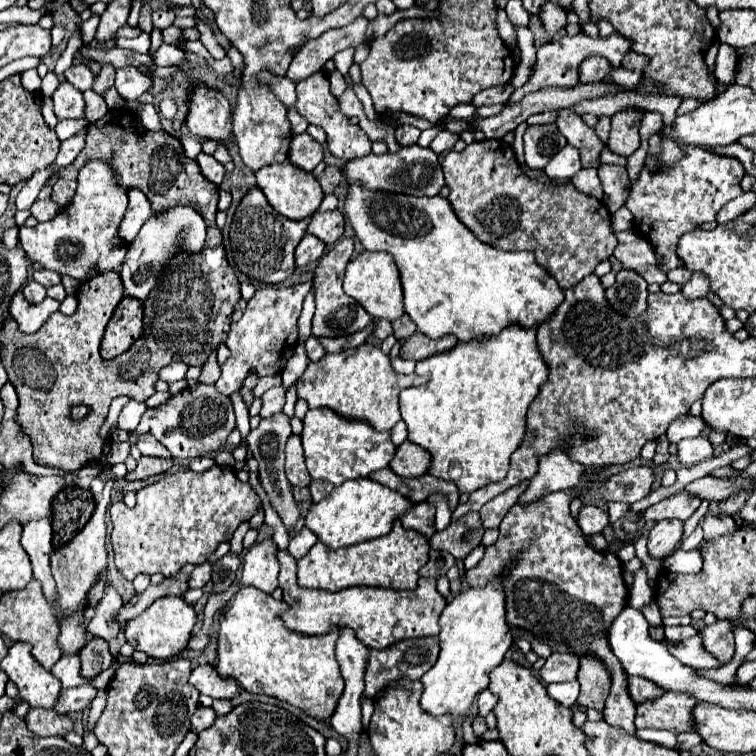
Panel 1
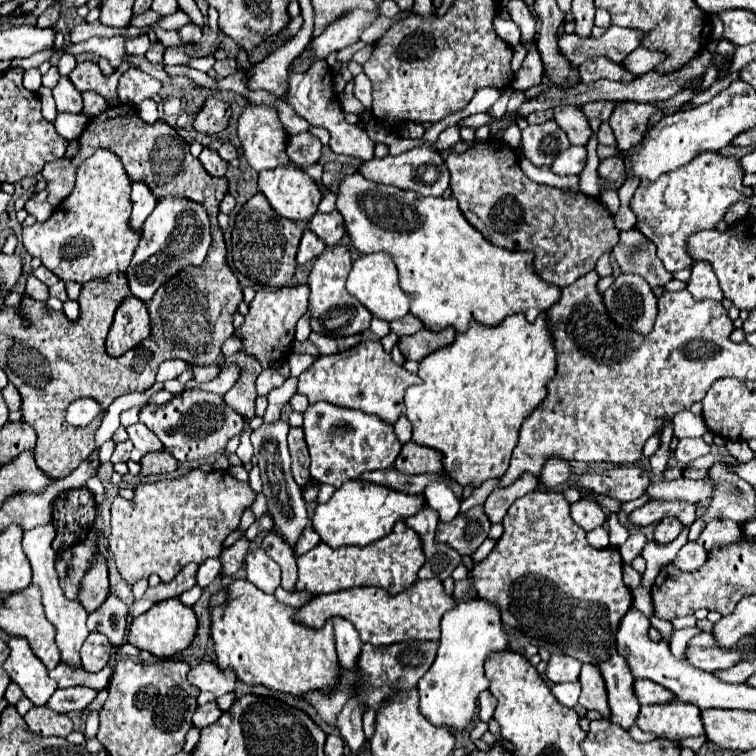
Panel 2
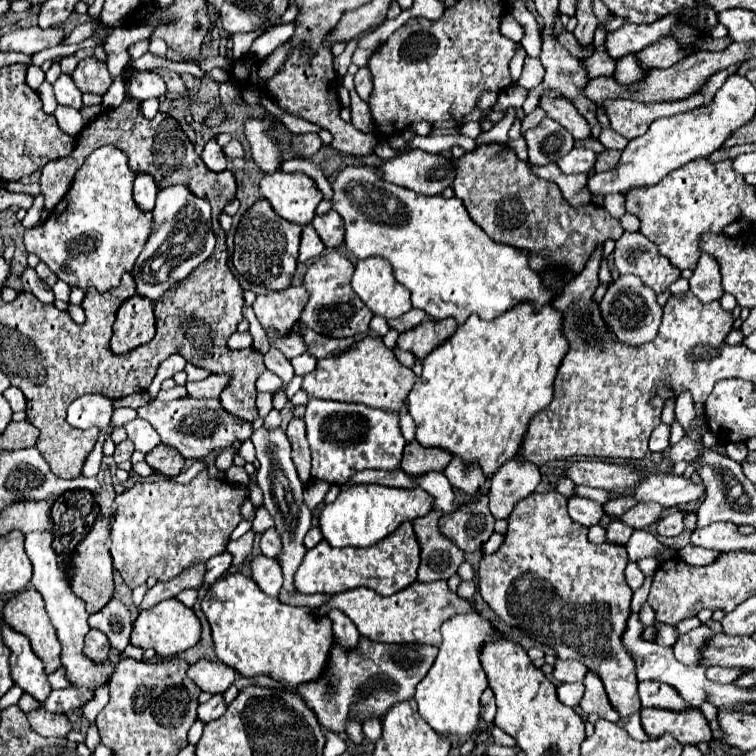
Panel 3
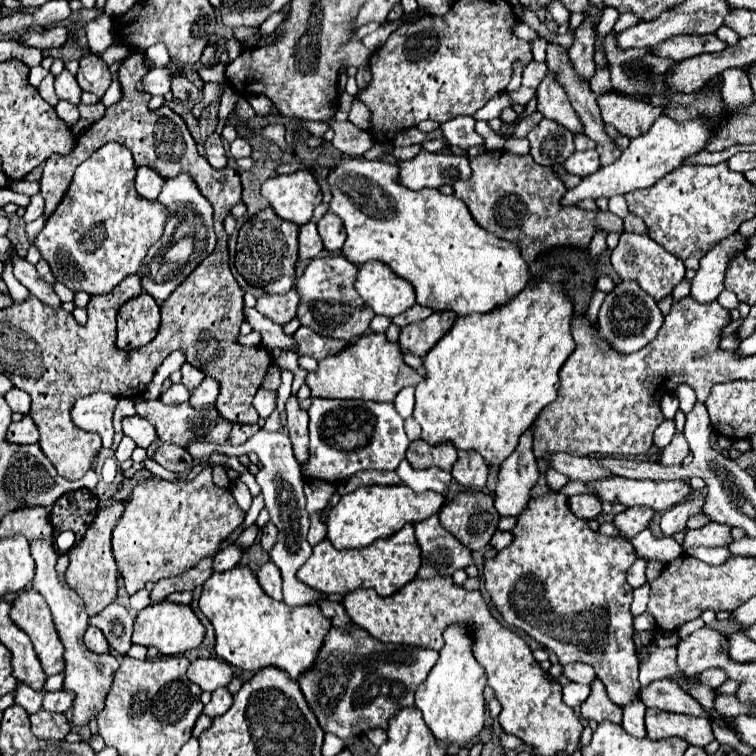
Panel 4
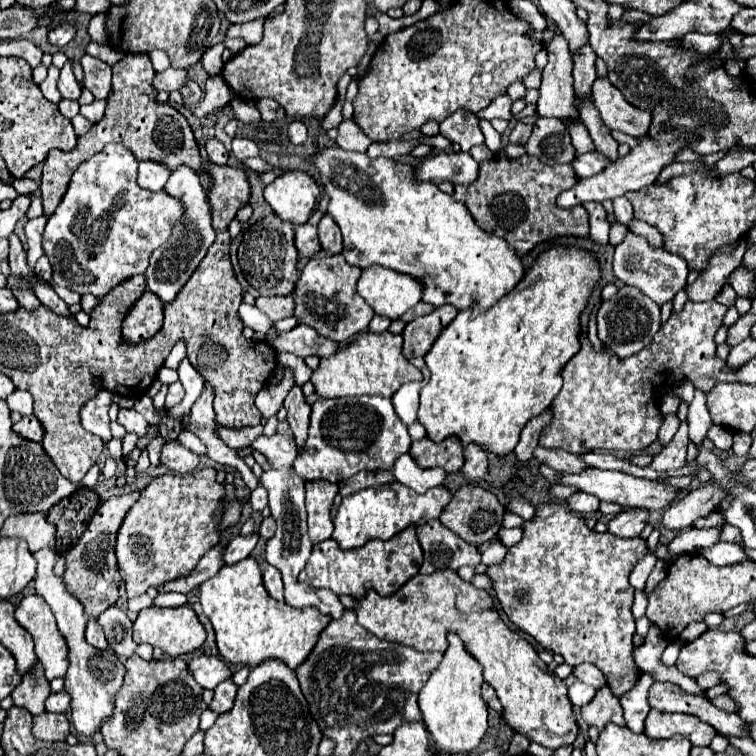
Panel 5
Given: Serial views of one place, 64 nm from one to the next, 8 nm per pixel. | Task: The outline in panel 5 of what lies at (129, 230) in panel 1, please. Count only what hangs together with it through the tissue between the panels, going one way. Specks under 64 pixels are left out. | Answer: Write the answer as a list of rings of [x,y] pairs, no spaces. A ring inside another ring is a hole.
[[[142,160],[140,162],[140,170],[138,170],[138,184],[142,188],[148,188],[148,190],[162,190],[166,180],[170,176],[170,170],[168,166],[164,164],[156,164],[156,160],[148,162],[148,160]]]

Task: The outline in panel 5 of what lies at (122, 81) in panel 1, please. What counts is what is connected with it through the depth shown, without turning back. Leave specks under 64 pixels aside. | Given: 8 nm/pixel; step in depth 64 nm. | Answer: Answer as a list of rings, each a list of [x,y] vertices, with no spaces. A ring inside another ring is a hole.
[[[166,68],[162,74],[156,74],[154,78],[154,86],[158,90],[180,90],[182,84],[188,84],[190,76],[188,76],[188,70],[176,70],[176,68]]]

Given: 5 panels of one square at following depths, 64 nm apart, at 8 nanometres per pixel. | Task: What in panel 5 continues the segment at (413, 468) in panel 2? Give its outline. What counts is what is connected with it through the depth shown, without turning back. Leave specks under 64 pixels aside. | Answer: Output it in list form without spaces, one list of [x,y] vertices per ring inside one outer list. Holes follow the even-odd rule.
[[[450,436],[444,442],[432,442],[428,438],[412,442],[410,454],[420,468],[444,468],[446,472],[458,472],[464,466],[464,446]]]

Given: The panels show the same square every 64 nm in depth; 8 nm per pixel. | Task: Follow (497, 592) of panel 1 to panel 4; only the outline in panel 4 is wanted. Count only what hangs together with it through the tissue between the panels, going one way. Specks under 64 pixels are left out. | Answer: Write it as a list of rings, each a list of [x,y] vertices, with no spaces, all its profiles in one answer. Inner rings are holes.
[[[448,626],[444,630],[444,648],[428,678],[416,690],[416,708],[420,708],[426,726],[444,746],[470,746],[486,724],[486,704],[482,690],[486,686],[484,668],[472,654],[472,638],[464,628]]]

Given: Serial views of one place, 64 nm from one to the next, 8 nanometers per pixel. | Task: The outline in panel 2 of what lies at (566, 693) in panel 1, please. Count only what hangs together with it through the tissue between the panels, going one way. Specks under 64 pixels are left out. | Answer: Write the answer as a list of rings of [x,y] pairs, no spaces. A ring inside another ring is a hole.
[[[570,682],[570,684],[554,684],[552,694],[558,698],[560,704],[574,708],[580,696],[580,682]]]

